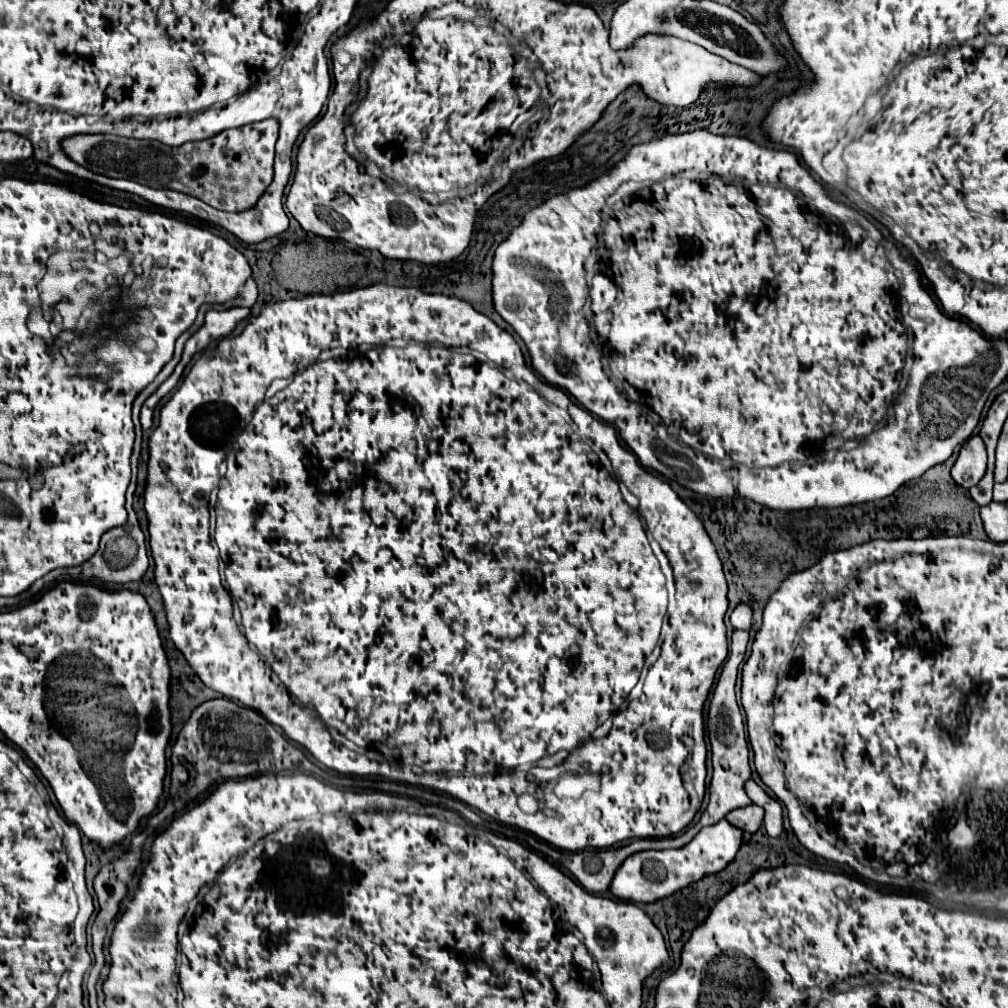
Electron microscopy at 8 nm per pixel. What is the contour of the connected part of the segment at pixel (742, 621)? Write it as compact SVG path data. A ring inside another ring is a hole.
M739 604L739 606L733 610L733 614L731 614L729 620L731 620L733 628L737 628L737 630L749 630L751 624L753 624L751 606L747 606L747 604Z

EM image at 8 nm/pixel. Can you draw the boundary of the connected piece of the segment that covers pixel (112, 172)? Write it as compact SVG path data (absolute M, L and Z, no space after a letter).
M273 118L245 124L239 128L223 130L217 136L209 140L199 140L199 142L187 142L179 148L165 146L161 142L151 142L151 140L131 140L131 138L119 138L111 134L81 134L67 138L65 150L69 158L73 158L77 164L105 174L113 178L127 178L135 180L139 184L151 186L151 188L171 188L183 194L191 194L209 206L217 210L227 210L227 212L243 212L251 210L257 200L265 194L267 186L273 180L273 156L275 156L275 142L277 142L277 122Z

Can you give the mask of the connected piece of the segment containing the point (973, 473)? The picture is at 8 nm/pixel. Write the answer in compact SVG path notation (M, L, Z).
M971 436L959 450L959 458L951 468L953 480L963 486L971 488L975 486L987 470L987 452L981 436Z

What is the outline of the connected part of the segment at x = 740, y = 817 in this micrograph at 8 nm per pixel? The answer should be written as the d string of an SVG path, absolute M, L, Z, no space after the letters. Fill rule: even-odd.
M751 804L751 806L745 806L745 808L739 808L739 810L733 810L733 814L727 816L727 820L745 830L745 832L757 832L761 826L763 826L763 818L765 818L765 810Z

